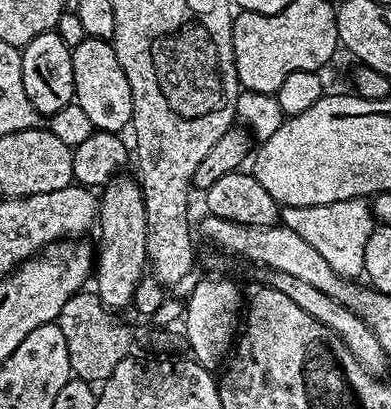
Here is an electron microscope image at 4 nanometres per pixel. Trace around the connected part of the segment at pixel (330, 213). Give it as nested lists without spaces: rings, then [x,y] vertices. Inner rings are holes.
[[[362,198],[327,205],[287,206],[280,211],[280,221],[304,237],[338,275],[352,280],[363,273],[365,244],[375,227],[370,205]]]

